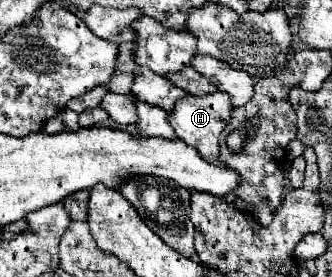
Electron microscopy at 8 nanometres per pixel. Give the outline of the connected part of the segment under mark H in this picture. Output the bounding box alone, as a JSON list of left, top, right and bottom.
[168,91,234,163]

